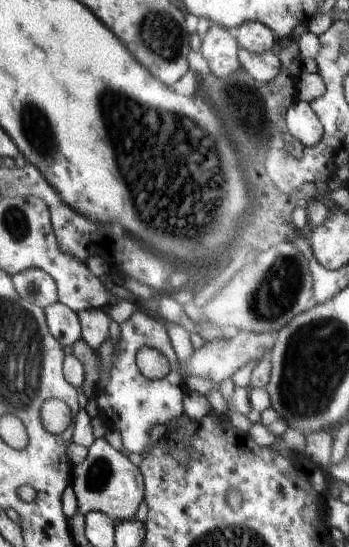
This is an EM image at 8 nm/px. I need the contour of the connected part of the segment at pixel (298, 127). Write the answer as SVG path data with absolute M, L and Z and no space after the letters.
M295 100L285 114L289 133L305 147L313 147L324 136L323 126L306 101Z

